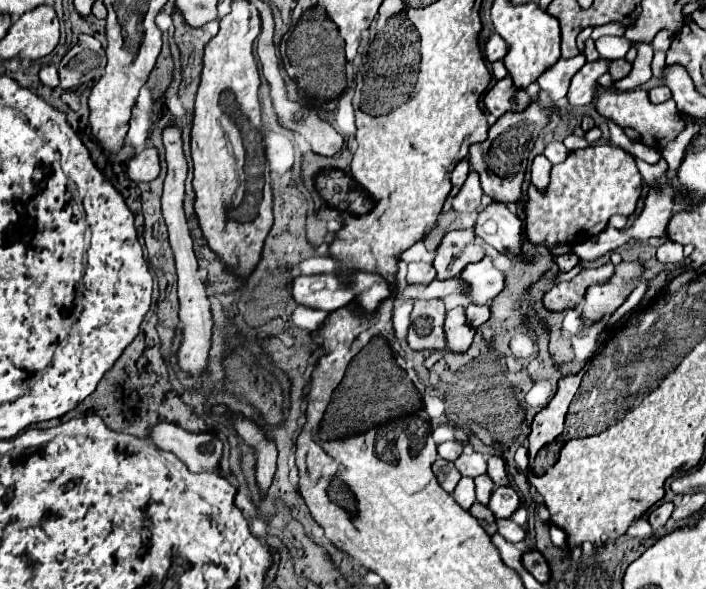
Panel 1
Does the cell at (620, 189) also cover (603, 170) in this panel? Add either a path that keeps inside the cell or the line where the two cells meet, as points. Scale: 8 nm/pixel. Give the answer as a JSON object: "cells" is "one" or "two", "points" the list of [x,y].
{"cells":"one","points":[[610,182]]}

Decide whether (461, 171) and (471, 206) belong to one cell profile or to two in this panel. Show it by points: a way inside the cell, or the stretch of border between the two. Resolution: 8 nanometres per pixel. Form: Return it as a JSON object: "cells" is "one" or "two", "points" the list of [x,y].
{"cells":"two","points":[[453,197],[457,196],[459,190],[461,190],[461,188],[463,187],[463,184],[467,181],[467,178],[470,174],[470,169]]}

